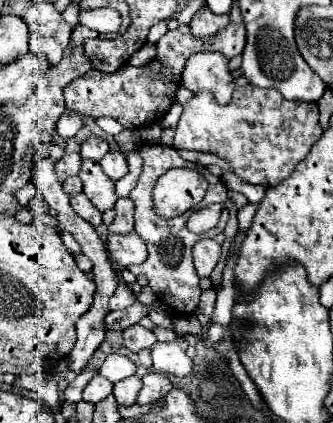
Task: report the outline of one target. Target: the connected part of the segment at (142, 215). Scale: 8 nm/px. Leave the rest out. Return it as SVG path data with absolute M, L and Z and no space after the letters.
M142 144L136 152L142 158L142 172L138 178L136 188L130 192L130 200L136 204L136 212L134 212L134 220L136 220L136 232L138 236L144 238L146 246L148 246L148 258L144 264L138 266L130 266L128 270L134 276L146 276L148 286L154 290L156 298L160 300L160 304L170 310L176 312L178 316L190 316L194 314L194 310L198 308L198 298L200 298L200 284L198 284L198 274L194 270L192 264L192 246L200 240L200 238L214 238L220 232L224 231L224 226L228 222L228 210L224 208L220 214L220 222L216 228L212 228L203 235L192 234L186 228L186 222L190 218L191 211L184 213L184 216L176 216L170 220L164 220L160 216L154 214L152 210L152 188L156 184L156 180L160 178L160 174L164 174L170 168L196 168L194 164L186 162L178 150L174 148L166 148L162 144Z

